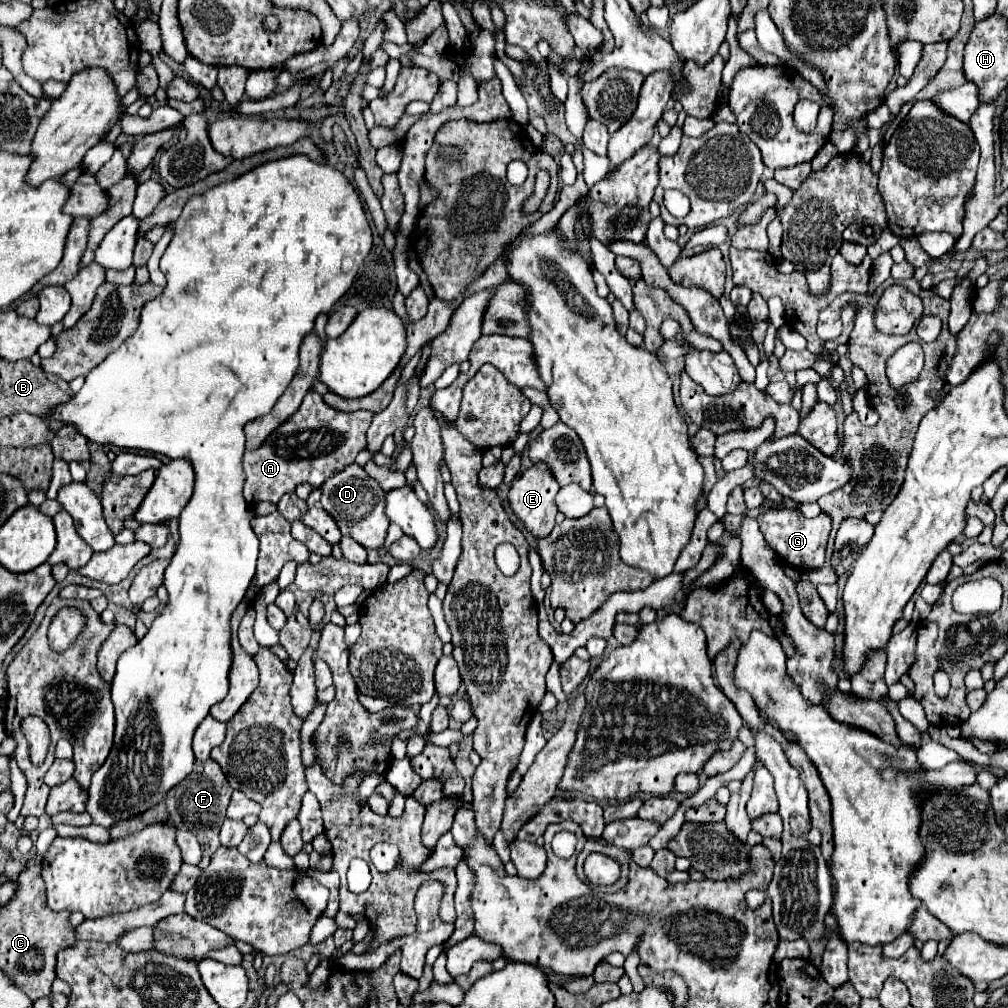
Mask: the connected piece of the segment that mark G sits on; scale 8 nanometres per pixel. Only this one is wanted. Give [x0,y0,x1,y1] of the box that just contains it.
[757,508,831,572]

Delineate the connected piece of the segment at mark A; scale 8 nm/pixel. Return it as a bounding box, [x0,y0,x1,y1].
[243,392,373,506]

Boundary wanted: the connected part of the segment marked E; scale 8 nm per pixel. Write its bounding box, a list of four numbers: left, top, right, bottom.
[507,464,559,538]

